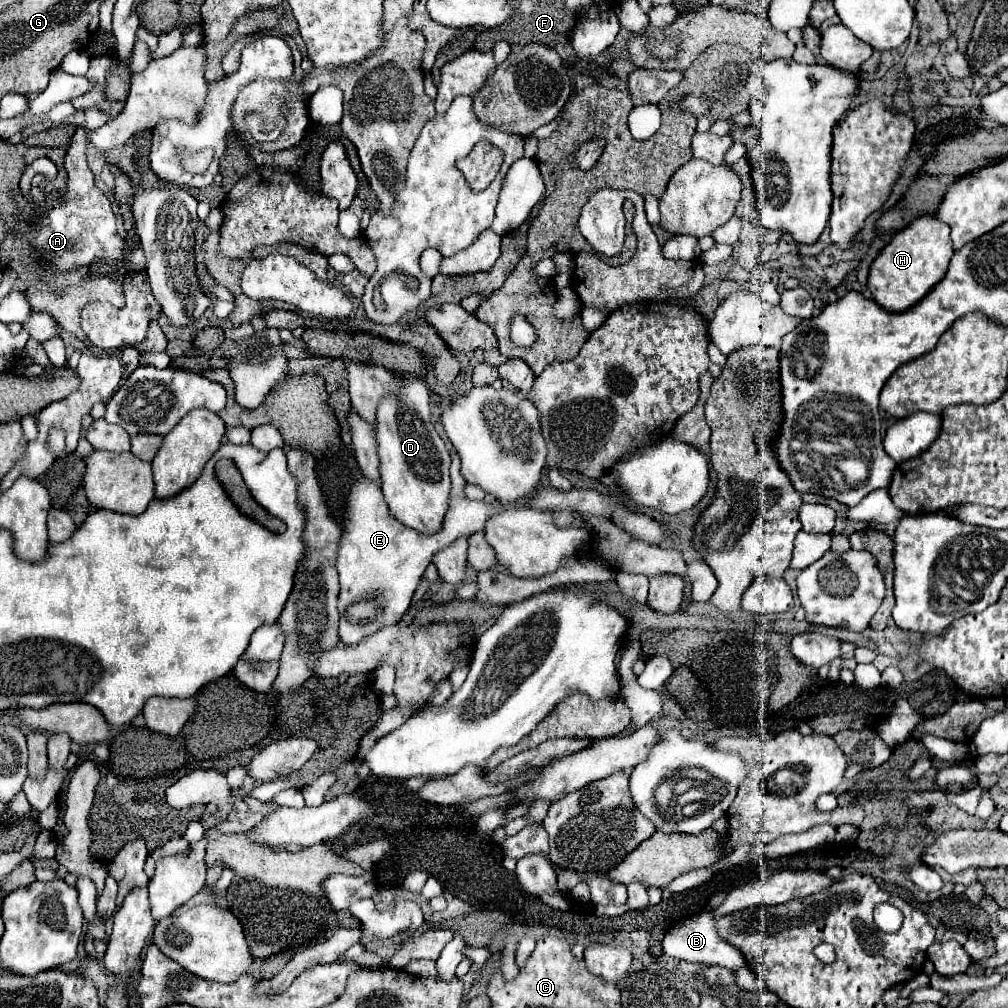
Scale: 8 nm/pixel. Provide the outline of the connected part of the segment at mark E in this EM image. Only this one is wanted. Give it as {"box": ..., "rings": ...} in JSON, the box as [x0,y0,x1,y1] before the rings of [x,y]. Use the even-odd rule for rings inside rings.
{"box":[337,450,505,646],"rings":[[[453,450],[453,452],[451,452],[451,480],[453,480],[453,492],[451,492],[451,506],[449,506],[449,512],[447,512],[447,518],[445,518],[445,524],[443,524],[443,530],[441,530],[441,532],[439,532],[439,534],[433,534],[433,536],[425,536],[425,534],[419,534],[419,532],[417,532],[417,530],[411,530],[411,528],[407,528],[407,526],[403,526],[403,524],[401,524],[401,522],[397,522],[397,520],[395,520],[395,518],[393,518],[393,516],[391,516],[391,514],[389,514],[389,508],[387,508],[387,504],[385,504],[385,500],[383,500],[383,494],[381,494],[381,488],[379,488],[379,486],[377,486],[377,484],[375,484],[375,482],[371,482],[371,480],[367,480],[367,478],[361,478],[361,480],[357,480],[357,482],[355,482],[355,484],[353,484],[353,488],[351,488],[351,494],[349,494],[349,508],[347,508],[347,514],[345,514],[345,530],[343,530],[343,536],[341,536],[341,542],[339,542],[339,556],[337,556],[337,570],[339,570],[339,580],[341,580],[341,594],[339,594],[339,612],[341,612],[341,624],[339,624],[339,636],[341,636],[341,642],[345,642],[345,644],[349,644],[349,646],[355,646],[355,644],[359,644],[359,642],[361,642],[361,640],[363,640],[363,638],[367,638],[367,636],[371,636],[371,634],[375,634],[375,632],[377,632],[377,630],[381,630],[381,628],[385,628],[385,626],[389,626],[389,624],[397,624],[397,622],[399,622],[399,620],[401,620],[401,618],[403,618],[403,614],[405,614],[405,612],[407,612],[407,608],[409,608],[409,604],[411,604],[411,598],[413,598],[413,592],[415,592],[415,588],[417,588],[417,584],[419,584],[419,580],[421,580],[421,578],[423,578],[423,572],[425,572],[425,568],[427,568],[427,566],[429,566],[429,564],[431,564],[431,558],[433,558],[433,556],[435,556],[435,554],[437,554],[437,552],[439,552],[439,550],[443,550],[443,548],[445,548],[445,546],[449,546],[449,544],[451,544],[451,542],[455,542],[455,540],[457,540],[457,538],[459,538],[459,536],[469,536],[469,534],[473,534],[473,532],[479,532],[479,530],[483,530],[483,526],[485,526],[485,522],[487,522],[487,520],[489,520],[489,518],[491,518],[491,516],[493,516],[493,514],[495,514],[495,512],[499,512],[499,510],[501,510],[501,508],[505,508],[505,506],[503,506],[503,504],[501,504],[501,502],[491,502],[491,504],[487,504],[487,502],[473,502],[473,500],[471,500],[471,502],[469,502],[469,498],[465,498],[465,492],[463,492],[463,488],[465,488],[465,478],[463,478],[463,476],[461,476],[461,472],[459,472],[459,466],[461,466],[461,460],[459,460],[459,454],[457,454],[457,452],[455,452],[455,450]],[[361,606],[373,606],[373,608],[369,608],[369,610],[373,610],[373,612],[367,612],[367,616],[361,616],[361,614],[357,614],[357,610],[359,610],[359,608],[361,608]]]}

